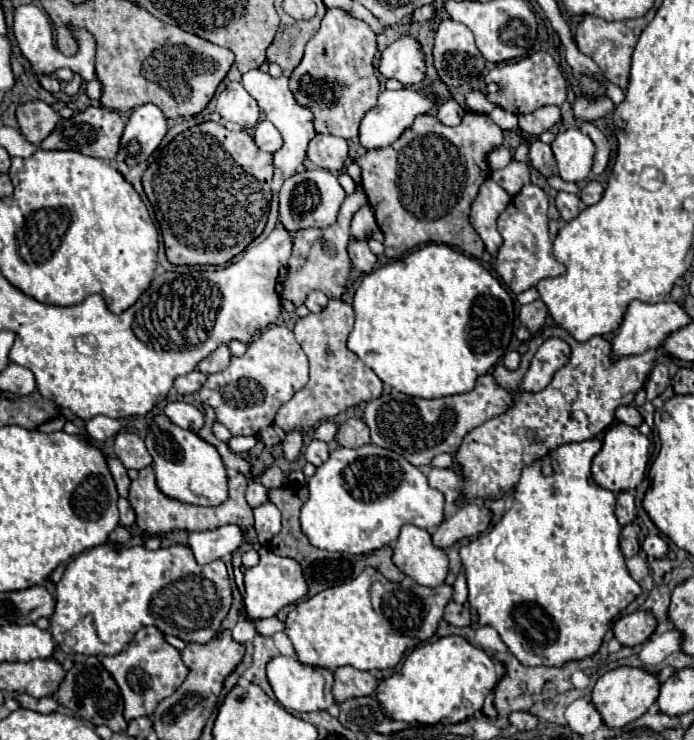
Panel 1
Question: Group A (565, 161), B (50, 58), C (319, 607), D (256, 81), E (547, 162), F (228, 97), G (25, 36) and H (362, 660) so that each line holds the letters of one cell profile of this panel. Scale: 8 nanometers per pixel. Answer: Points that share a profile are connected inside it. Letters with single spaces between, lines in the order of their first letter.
A
B G
C H
D
E
F

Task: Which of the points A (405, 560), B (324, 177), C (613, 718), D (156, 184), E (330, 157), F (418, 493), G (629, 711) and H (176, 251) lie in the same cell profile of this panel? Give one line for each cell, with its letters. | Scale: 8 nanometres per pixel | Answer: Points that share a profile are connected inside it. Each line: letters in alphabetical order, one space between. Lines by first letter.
A
B
C G
D H
E
F

